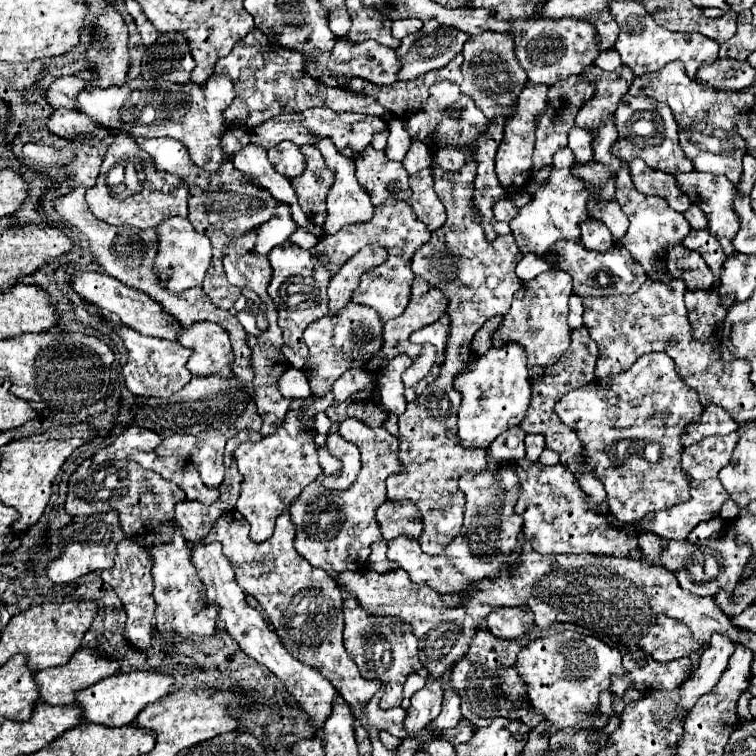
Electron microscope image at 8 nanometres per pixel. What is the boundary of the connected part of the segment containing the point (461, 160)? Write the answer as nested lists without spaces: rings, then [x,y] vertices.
[[[439,147],[433,153],[433,165],[445,169],[445,171],[461,171],[461,165],[465,165],[465,157],[469,153],[469,147],[465,147],[465,151],[461,151],[459,147]]]

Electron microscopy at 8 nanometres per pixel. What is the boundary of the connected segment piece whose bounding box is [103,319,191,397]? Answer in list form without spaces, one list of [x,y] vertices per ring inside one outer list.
[[[103,319],[103,321],[113,327],[113,331],[123,339],[123,343],[127,347],[129,361],[121,367],[121,375],[125,377],[125,385],[133,395],[141,395],[141,397],[171,397],[185,383],[189,383],[191,373],[185,369],[185,363],[187,363],[187,359],[191,355],[189,349],[185,349],[177,341],[141,335],[139,331],[127,327],[127,325],[123,325],[121,321],[115,321],[115,319]]]

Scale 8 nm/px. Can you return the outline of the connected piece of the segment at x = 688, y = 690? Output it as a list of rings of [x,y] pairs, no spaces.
[[[723,635],[711,637],[709,647],[701,655],[699,667],[679,687],[679,695],[681,695],[679,703],[685,711],[689,711],[701,695],[705,695],[707,691],[711,691],[717,685],[721,673],[727,667],[727,659],[733,653],[733,645],[735,645],[735,641],[731,641]]]

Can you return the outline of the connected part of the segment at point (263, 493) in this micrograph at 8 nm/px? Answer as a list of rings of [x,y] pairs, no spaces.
[[[327,393],[325,397],[309,405],[303,411],[303,417],[299,415],[299,411],[291,411],[285,415],[281,427],[273,435],[267,435],[257,443],[245,441],[235,449],[233,457],[237,461],[239,473],[243,475],[241,495],[237,499],[237,511],[249,521],[251,539],[255,543],[269,539],[269,535],[273,533],[277,515],[293,503],[293,499],[301,493],[303,487],[307,487],[311,481],[315,481],[323,473],[317,461],[317,447],[313,443],[315,427],[313,427],[311,417],[331,407],[331,403],[333,403],[333,395]]]

